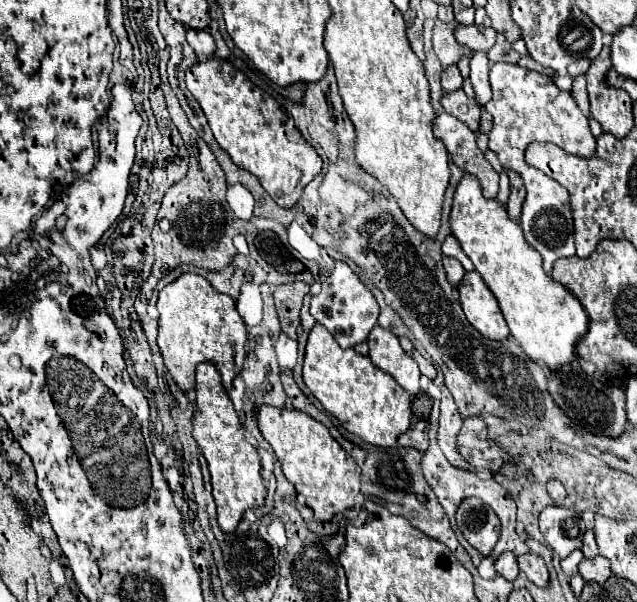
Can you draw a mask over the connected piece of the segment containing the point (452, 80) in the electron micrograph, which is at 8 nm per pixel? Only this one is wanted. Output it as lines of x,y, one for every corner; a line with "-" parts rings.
451,65
451,67
443,69
443,75
441,75
441,87
443,87
443,91
447,91
447,93
455,91
455,89
461,87
461,83
463,83
463,77
461,77
457,65

